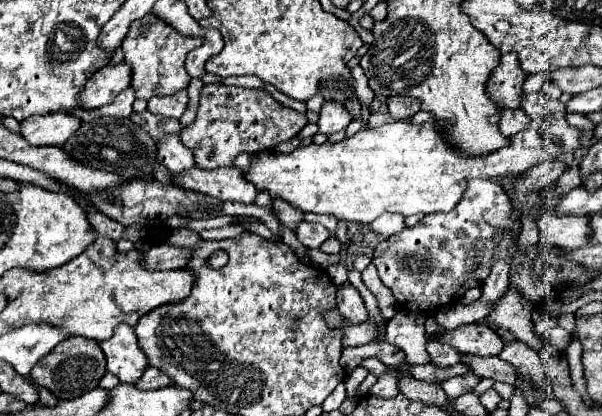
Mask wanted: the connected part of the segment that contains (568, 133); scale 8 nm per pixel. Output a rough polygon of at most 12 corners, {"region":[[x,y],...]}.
{"region":[[563,103],[485,157],[439,125],[253,153],[243,177],[303,213],[371,223],[451,211],[497,179],[579,149]]}

